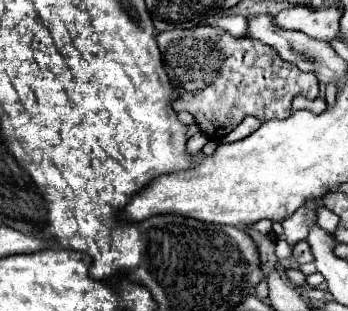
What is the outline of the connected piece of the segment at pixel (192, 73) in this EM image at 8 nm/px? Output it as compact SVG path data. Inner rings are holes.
M214 26L160 32L156 40L164 58L164 70L178 90L174 110L190 112L208 138L224 138L244 116L254 116L262 122L288 118L294 96L316 98L320 94L318 78L312 72L302 72L294 64L280 60L260 40L234 38Z

